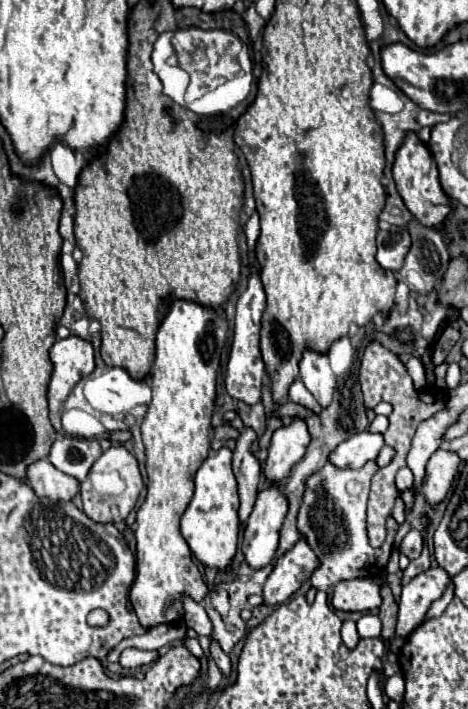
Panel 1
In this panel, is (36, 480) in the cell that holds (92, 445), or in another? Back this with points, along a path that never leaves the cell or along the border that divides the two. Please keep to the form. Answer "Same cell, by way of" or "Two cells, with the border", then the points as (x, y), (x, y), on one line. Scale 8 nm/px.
Two cells, with the border (48, 458), (48, 461), (57, 470), (62, 471), (66, 475), (71, 475), (81, 484)

